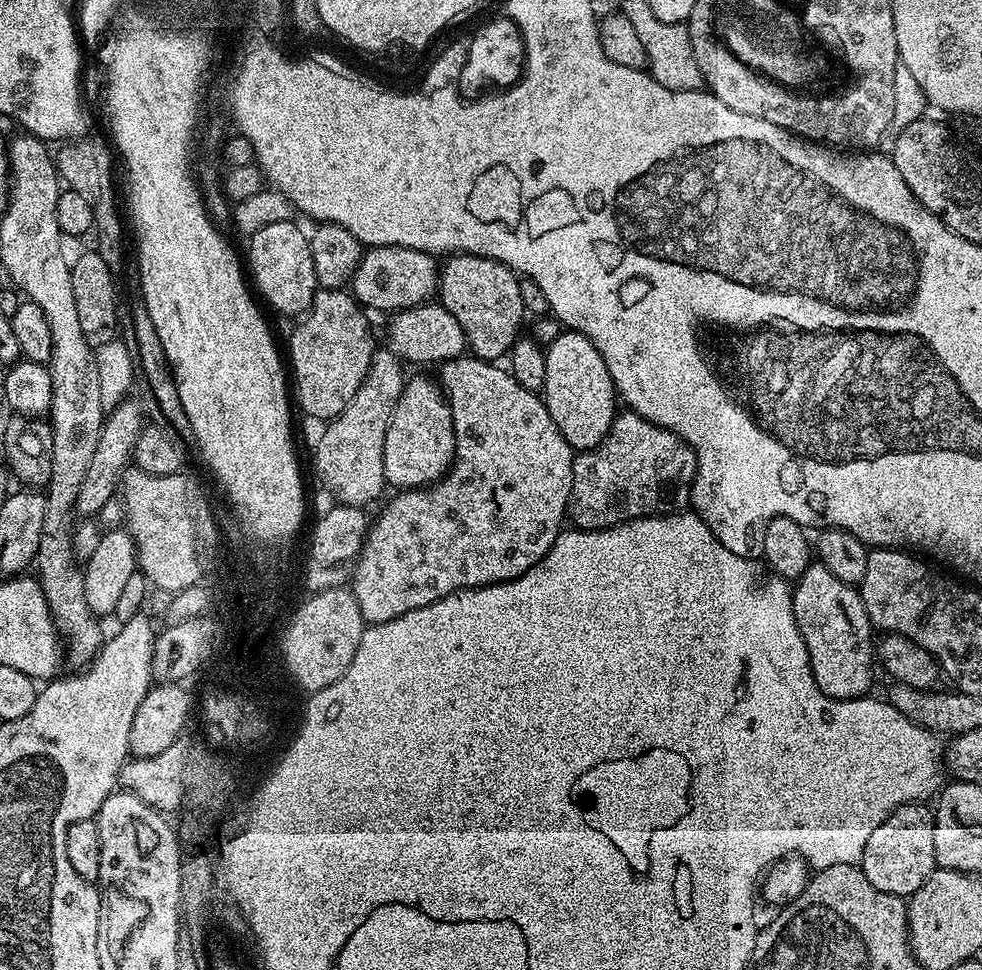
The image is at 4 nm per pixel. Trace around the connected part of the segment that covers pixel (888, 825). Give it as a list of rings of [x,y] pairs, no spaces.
[[[924,802],[904,804],[894,810],[890,818],[870,834],[866,850],[862,850],[858,867],[866,874],[866,882],[870,882],[870,886],[878,886],[878,890],[886,894],[911,898],[938,867],[934,854],[935,821],[933,809]]]

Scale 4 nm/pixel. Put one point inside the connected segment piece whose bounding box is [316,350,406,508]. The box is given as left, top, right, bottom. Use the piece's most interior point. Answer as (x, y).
(350, 454)

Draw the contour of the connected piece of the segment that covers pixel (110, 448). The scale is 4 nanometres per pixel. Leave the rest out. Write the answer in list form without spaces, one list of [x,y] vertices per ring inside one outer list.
[[[132,398],[125,399],[118,407],[111,409],[104,417],[104,425],[98,434],[98,446],[94,449],[94,458],[90,458],[90,470],[86,470],[86,482],[82,482],[82,486],[78,490],[78,502],[76,503],[75,510],[77,517],[95,517],[102,510],[102,506],[106,506],[106,502],[110,502],[110,498],[117,495],[120,477],[123,470],[129,467],[130,461],[133,459],[136,449],[136,438],[146,423],[146,417],[140,413],[139,406],[133,400]]]

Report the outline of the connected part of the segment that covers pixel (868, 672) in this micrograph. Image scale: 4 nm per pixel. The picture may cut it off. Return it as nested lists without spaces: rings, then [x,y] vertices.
[[[819,562],[809,564],[805,572],[795,581],[792,588],[792,613],[796,619],[798,630],[802,634],[802,642],[806,642],[808,665],[812,668],[814,682],[827,696],[839,700],[853,700],[865,695],[872,684],[872,664],[874,668],[874,629],[864,609],[859,591],[853,585],[842,582],[826,570]]]

